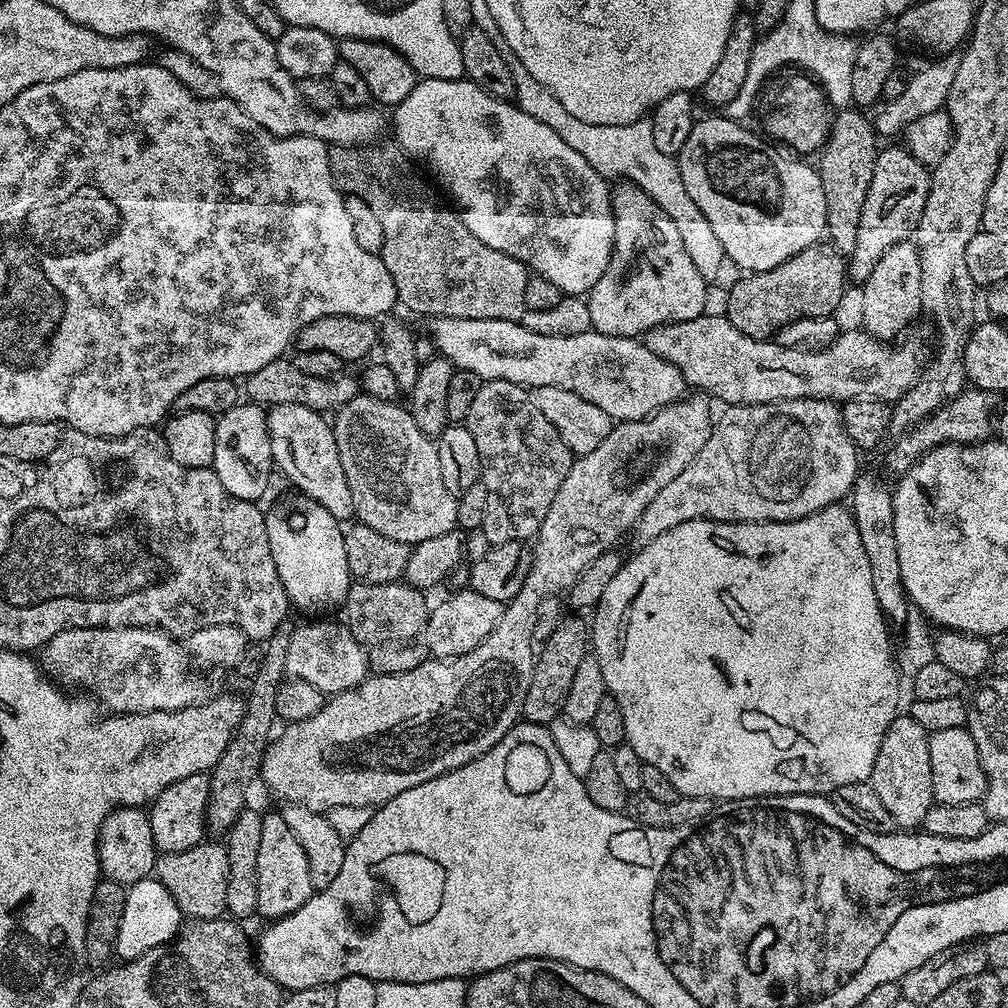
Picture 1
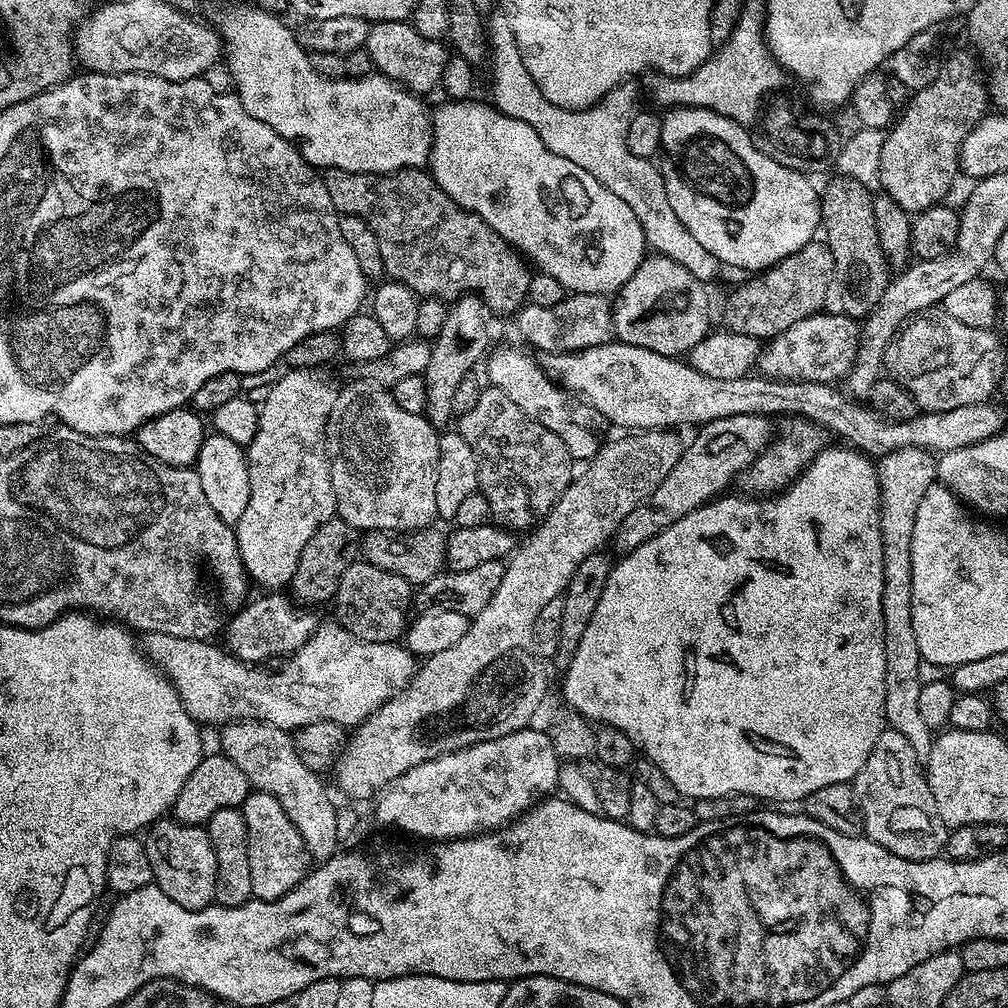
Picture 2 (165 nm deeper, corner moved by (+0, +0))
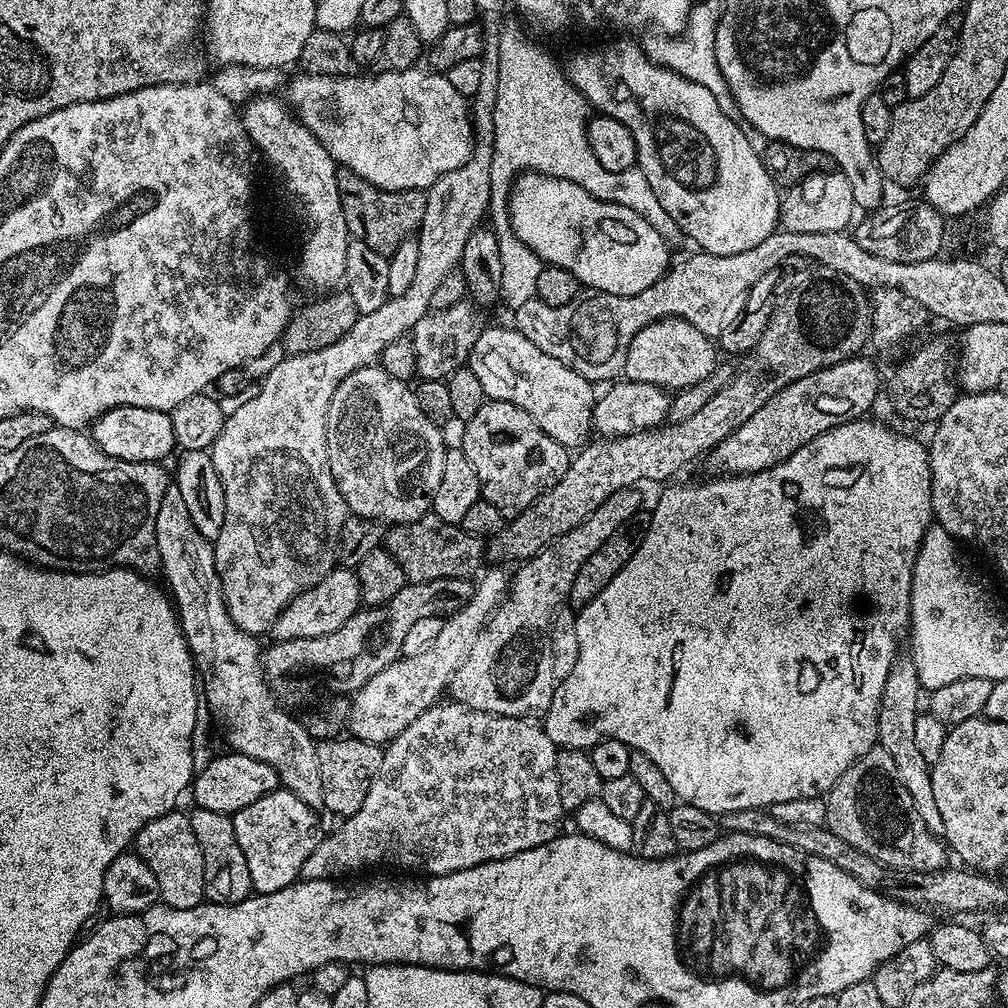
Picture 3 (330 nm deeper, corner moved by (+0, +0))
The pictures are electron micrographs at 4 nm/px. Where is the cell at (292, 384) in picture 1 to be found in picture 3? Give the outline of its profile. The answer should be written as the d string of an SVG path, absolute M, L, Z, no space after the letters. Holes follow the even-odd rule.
M467 299L449 303L444 310L430 310L412 328L410 333L414 342L414 358L416 359L416 376L420 380L447 381L454 370L465 367L468 355L481 332L486 327L484 316L475 303ZM465 300L465 301L464 301ZM468 303L468 304L467 304ZM476 307L476 308L475 308Z

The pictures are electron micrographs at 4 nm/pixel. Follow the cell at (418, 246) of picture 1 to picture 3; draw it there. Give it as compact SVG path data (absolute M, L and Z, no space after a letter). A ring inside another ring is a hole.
M337 167L336 181L342 214L346 214L349 237L366 242L379 252L390 254L403 240L415 237L420 231L424 213L425 193L420 190L391 192L382 190L362 178L358 178L348 168Z

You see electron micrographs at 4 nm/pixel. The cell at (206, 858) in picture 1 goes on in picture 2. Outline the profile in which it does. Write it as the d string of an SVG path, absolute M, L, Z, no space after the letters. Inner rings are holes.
M161 818L143 833L146 858L150 858L152 879L170 898L191 912L211 908L214 904L214 878L218 878L218 858L210 846L207 827L199 824L181 824L175 818Z

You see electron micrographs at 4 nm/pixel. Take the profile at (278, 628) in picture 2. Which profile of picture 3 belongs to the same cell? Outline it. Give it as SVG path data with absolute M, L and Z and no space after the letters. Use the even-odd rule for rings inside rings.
M337 566L325 580L319 580L312 588L297 594L278 614L270 632L276 640L322 638L322 634L334 634L338 626L345 624L361 608L360 583L355 571L348 566Z

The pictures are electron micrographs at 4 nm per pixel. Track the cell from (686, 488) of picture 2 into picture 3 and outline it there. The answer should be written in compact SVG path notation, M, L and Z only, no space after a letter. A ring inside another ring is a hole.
M860 359L843 360L814 374L806 374L806 378L798 378L782 390L778 390L778 394L774 394L774 398L770 398L770 402L766 402L766 406L762 406L758 414L752 415L747 422L742 422L742 426L738 426L738 430L734 430L730 438L722 438L722 442L718 442L718 446L712 448L706 457L708 468L712 471L709 473L720 476L745 476L751 472L772 468L775 464L788 460L790 454L794 454L794 450L802 450L802 446L818 438L818 434L826 434L826 430L834 426L842 426L871 413L868 411L875 406L876 395L880 392L880 372L870 361Z

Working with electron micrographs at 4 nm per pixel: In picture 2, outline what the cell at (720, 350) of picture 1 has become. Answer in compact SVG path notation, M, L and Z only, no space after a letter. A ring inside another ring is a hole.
M928 310L917 314L897 331L884 352L884 368L887 375L898 381L916 400L920 412L945 412L958 410L958 406L986 404L997 395L1000 380L1006 374L1004 368L1004 344L995 336L992 328L975 328L950 318L943 310Z

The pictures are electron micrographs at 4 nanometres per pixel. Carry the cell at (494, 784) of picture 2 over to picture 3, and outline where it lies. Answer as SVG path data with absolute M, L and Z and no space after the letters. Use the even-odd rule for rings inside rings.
M437 702L424 711L402 734L398 734L388 741L383 749L382 766L378 766L378 774L374 774L374 782L370 782L370 791L366 794L366 802L350 817L337 832L325 835L314 846L314 854L302 862L301 877L305 880L336 880L343 872L356 872L359 868L372 868L375 864L393 864L396 868L413 868L416 874L427 874L429 877L445 876L458 870L473 868L491 860L510 858L514 854L522 854L522 850L530 850L534 846L542 846L550 842L555 836L561 835L560 819L566 816L560 797L560 783L558 782L558 766L554 742L544 732L539 723L523 716L499 716L482 710L467 708L464 704L455 702Z

